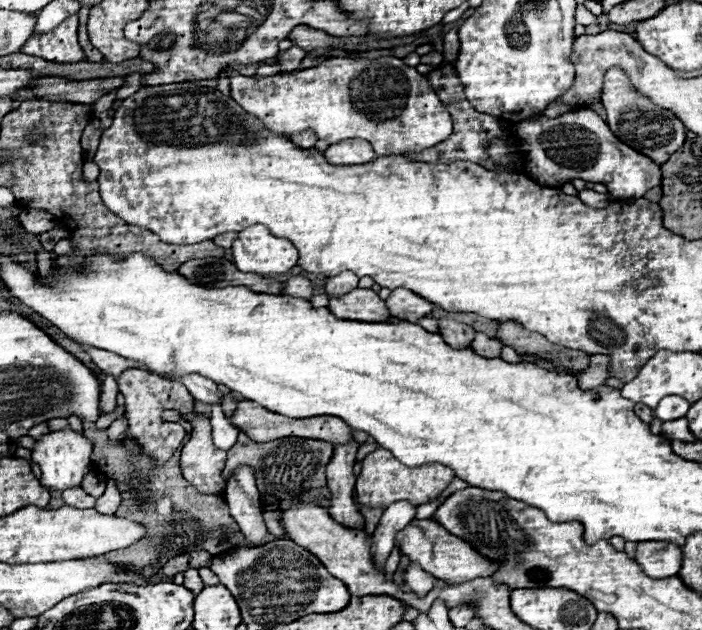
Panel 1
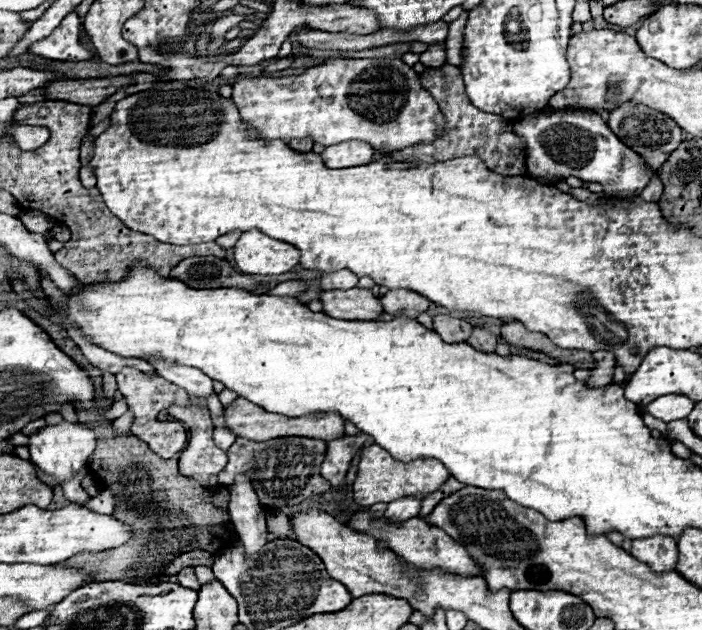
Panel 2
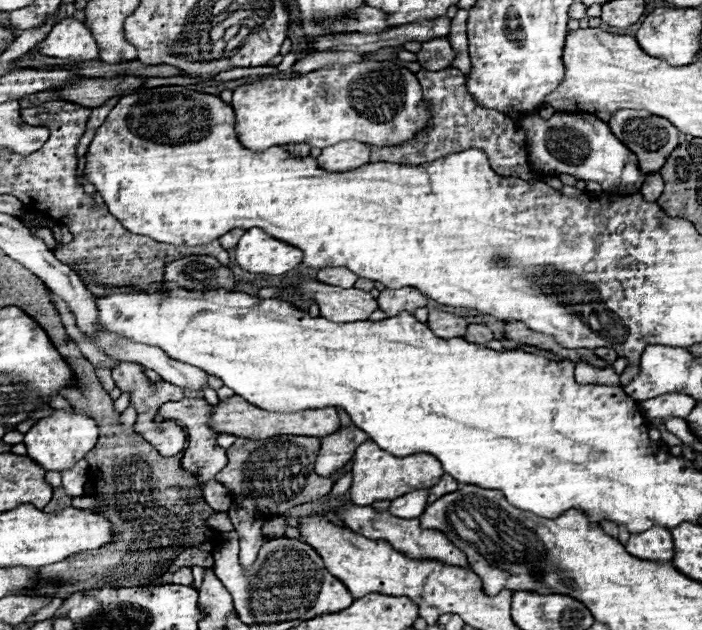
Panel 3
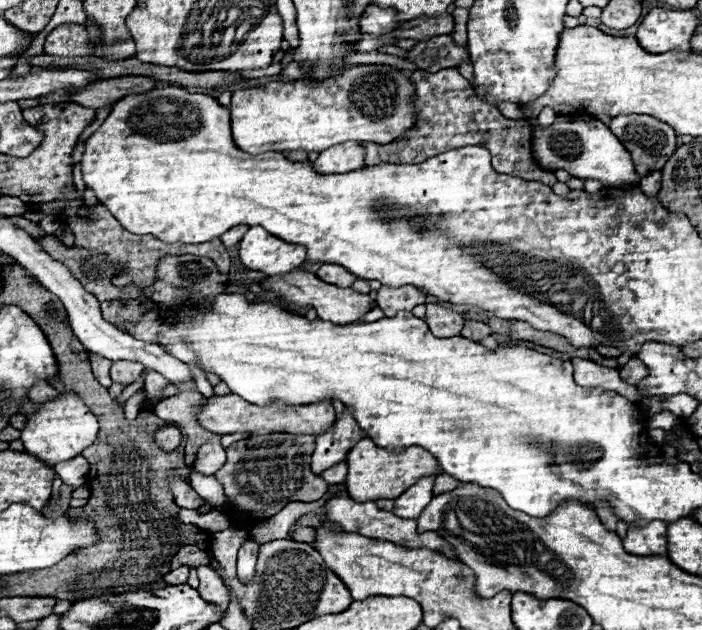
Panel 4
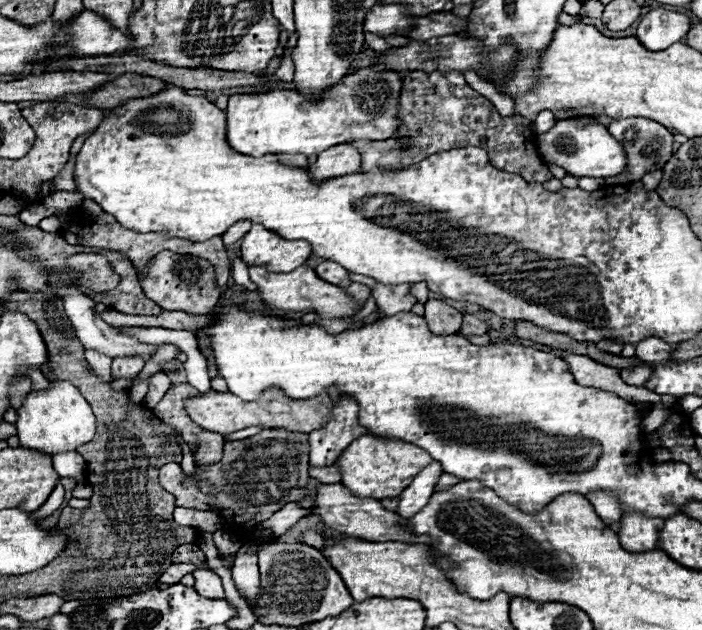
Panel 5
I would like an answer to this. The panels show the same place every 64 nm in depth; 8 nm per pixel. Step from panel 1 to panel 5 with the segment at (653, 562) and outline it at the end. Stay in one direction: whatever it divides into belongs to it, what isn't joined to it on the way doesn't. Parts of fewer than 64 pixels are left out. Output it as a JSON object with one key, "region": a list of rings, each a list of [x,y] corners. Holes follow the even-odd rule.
{"region":[[[624,512],[620,518],[620,544],[628,552],[648,552],[658,548],[658,532],[664,518],[650,518],[644,512]]]}

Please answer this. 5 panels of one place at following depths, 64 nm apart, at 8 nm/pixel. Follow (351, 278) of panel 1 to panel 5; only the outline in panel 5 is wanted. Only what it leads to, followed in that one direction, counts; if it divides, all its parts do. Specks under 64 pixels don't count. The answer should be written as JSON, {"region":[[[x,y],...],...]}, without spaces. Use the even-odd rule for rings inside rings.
{"region":[[[330,260],[318,264],[318,266],[316,266],[316,274],[318,274],[322,280],[326,280],[326,282],[330,282],[330,284],[336,284],[336,286],[340,286],[340,288],[348,288],[348,286],[350,286],[348,270],[342,268],[342,266],[338,266],[338,264],[334,264],[334,262],[330,262]]]}

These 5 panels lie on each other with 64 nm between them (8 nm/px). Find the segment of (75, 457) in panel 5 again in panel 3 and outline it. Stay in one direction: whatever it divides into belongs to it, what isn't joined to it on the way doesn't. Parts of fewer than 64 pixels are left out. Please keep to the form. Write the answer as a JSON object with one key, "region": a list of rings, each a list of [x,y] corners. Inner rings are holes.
{"region":[[[80,460],[76,462],[72,468],[68,470],[62,470],[62,486],[66,488],[66,494],[76,498],[76,496],[82,496],[84,494],[84,484],[86,484],[86,472],[88,472],[88,464],[86,460]]]}

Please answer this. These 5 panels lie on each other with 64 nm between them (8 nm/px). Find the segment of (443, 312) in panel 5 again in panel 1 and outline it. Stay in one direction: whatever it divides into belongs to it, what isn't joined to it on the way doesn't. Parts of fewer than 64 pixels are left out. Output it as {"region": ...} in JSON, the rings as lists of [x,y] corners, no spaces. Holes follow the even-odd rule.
{"region":[[[440,318],[438,320],[438,334],[444,338],[446,344],[456,346],[456,348],[464,348],[464,346],[470,346],[476,330],[468,324],[462,324],[462,322],[456,322],[450,318]]]}

